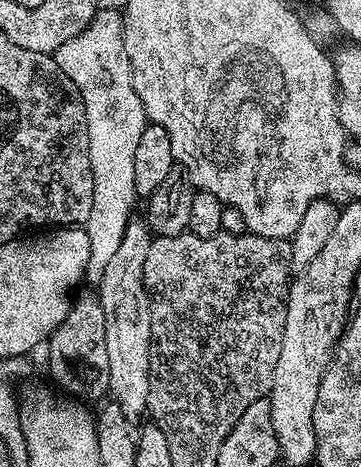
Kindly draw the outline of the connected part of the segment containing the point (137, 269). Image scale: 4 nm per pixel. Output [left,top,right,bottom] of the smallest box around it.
[96,220,151,424]

